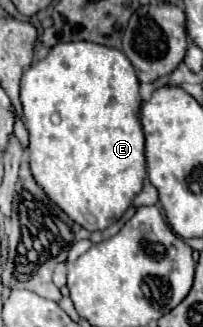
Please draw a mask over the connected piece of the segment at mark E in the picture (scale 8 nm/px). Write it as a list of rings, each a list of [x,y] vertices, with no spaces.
[[[88,41],[60,42],[56,44],[46,58],[42,58],[40,62],[32,64],[24,76],[22,76],[22,86],[20,86],[20,100],[24,106],[24,118],[26,118],[26,128],[30,134],[30,170],[36,178],[36,182],[42,186],[42,190],[48,194],[48,198],[52,202],[56,202],[74,222],[78,222],[80,226],[84,226],[86,230],[94,232],[94,230],[104,230],[110,224],[114,224],[132,204],[132,200],[136,198],[136,194],[142,192],[144,186],[144,178],[146,178],[146,152],[145,138],[142,136],[142,122],[138,120],[138,108],[142,104],[140,98],[140,82],[136,78],[134,66],[130,64],[130,60],[126,60],[124,52],[116,50],[116,48],[106,48],[102,44],[94,44]]]

